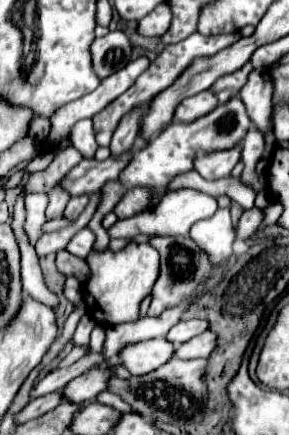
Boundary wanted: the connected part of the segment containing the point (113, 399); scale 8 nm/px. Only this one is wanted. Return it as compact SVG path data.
M104 391L96 397L99 403L111 406L121 413L132 413L132 407L128 405L119 395L110 391Z

